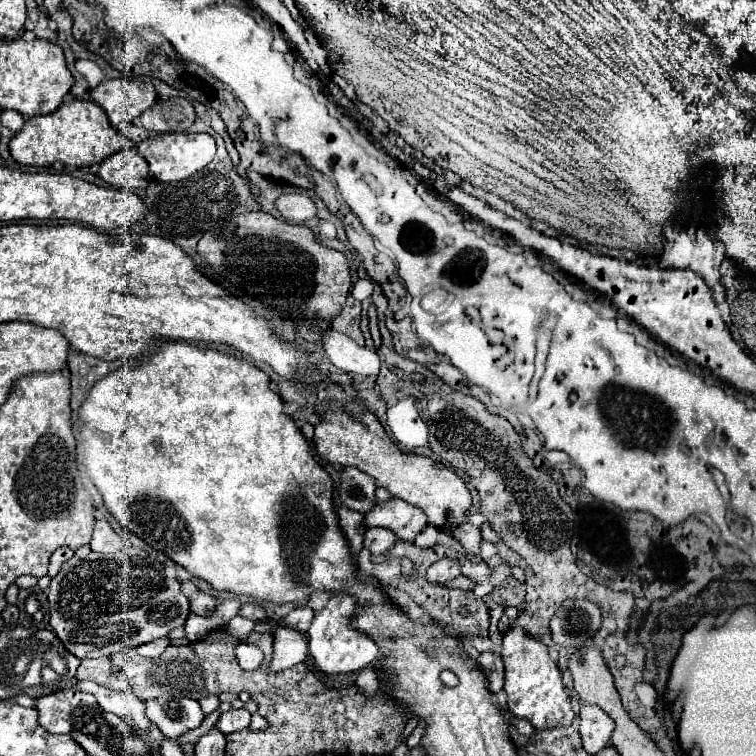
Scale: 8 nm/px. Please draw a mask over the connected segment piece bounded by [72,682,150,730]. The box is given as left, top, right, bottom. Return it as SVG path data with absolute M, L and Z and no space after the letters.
M74 682L72 688L94 694L98 706L104 712L114 712L122 720L130 718L138 730L148 730L150 720L144 714L144 704L136 696L132 696L128 692L114 692L104 686L98 686L94 682Z

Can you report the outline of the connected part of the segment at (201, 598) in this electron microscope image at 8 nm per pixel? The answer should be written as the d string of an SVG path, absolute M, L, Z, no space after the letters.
M198 590L196 594L190 596L190 610L194 614L198 614L198 616L208 618L210 614L214 614L214 606L216 606L216 598L214 596L208 596L202 590Z

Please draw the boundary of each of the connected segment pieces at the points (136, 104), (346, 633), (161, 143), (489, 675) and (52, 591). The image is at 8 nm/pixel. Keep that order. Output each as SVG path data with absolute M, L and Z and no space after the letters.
M134 78L102 80L90 90L90 100L104 108L112 126L134 122L144 110L156 102L156 90L150 82Z
M338 592L330 596L324 610L316 612L312 626L308 630L308 650L314 658L314 664L326 672L326 674L346 674L356 672L366 664L372 664L380 650L374 638L370 634L364 634L352 626L352 620L356 616L356 610L360 610L360 604L356 598L352 598L348 592Z
M176 132L176 134L156 134L140 142L138 146L140 156L146 158L150 164L150 174L160 182L178 182L194 172L202 170L206 164L212 162L216 154L216 144L210 134L194 134L194 132Z
M482 652L476 658L476 664L482 670L484 678L488 680L488 690L490 692L500 692L504 688L504 666L502 666L502 658L498 654L492 654L492 652Z
M126 548L116 554L98 554L90 552L84 560L72 556L62 564L60 572L52 578L48 586L48 602L50 602L50 626L56 636L64 642L64 646L80 660L84 658L100 658L120 650L136 648L146 642L168 636L170 630L184 626L190 616L188 600L182 594L180 582L170 578L164 566L164 554L156 550L140 550Z

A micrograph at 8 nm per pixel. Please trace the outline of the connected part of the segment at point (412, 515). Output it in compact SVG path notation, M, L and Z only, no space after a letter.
M390 498L384 504L376 504L364 514L368 528L380 526L394 532L400 540L414 540L418 532L428 524L428 518L422 508L414 508L406 500Z

